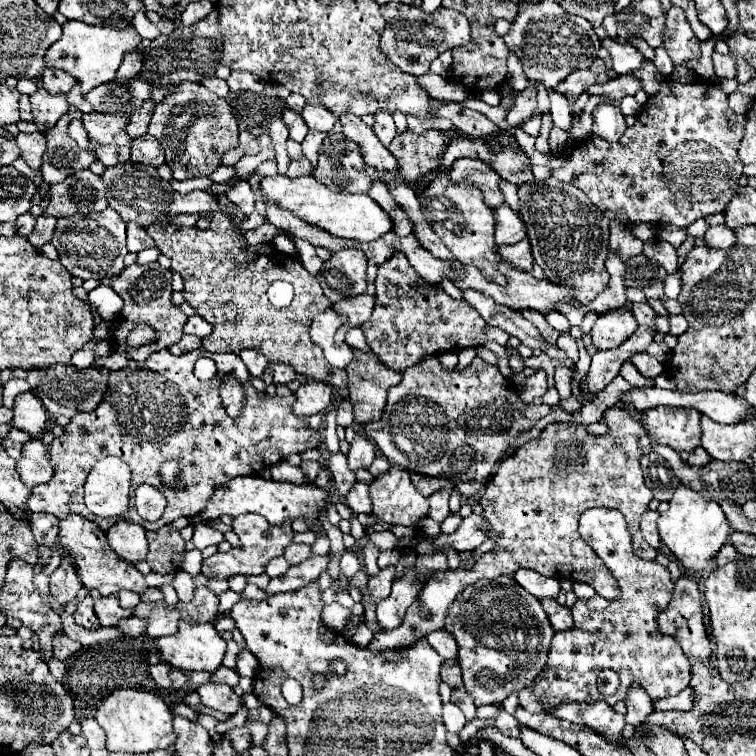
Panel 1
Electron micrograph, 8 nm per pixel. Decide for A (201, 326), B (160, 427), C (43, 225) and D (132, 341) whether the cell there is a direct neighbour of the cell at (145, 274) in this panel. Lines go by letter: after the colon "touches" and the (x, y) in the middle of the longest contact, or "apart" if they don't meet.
A: touches (184, 325)
B: touches (138, 360)
C: apart
D: touches (145, 344)

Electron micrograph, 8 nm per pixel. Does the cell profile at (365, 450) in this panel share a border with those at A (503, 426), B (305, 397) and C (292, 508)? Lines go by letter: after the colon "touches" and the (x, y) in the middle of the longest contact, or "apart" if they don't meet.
A: touches (371, 440)
B: apart
C: apart

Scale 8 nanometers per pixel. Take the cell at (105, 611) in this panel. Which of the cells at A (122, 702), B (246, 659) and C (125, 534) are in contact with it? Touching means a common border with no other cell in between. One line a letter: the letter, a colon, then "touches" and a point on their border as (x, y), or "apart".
A: apart
B: apart
C: apart

